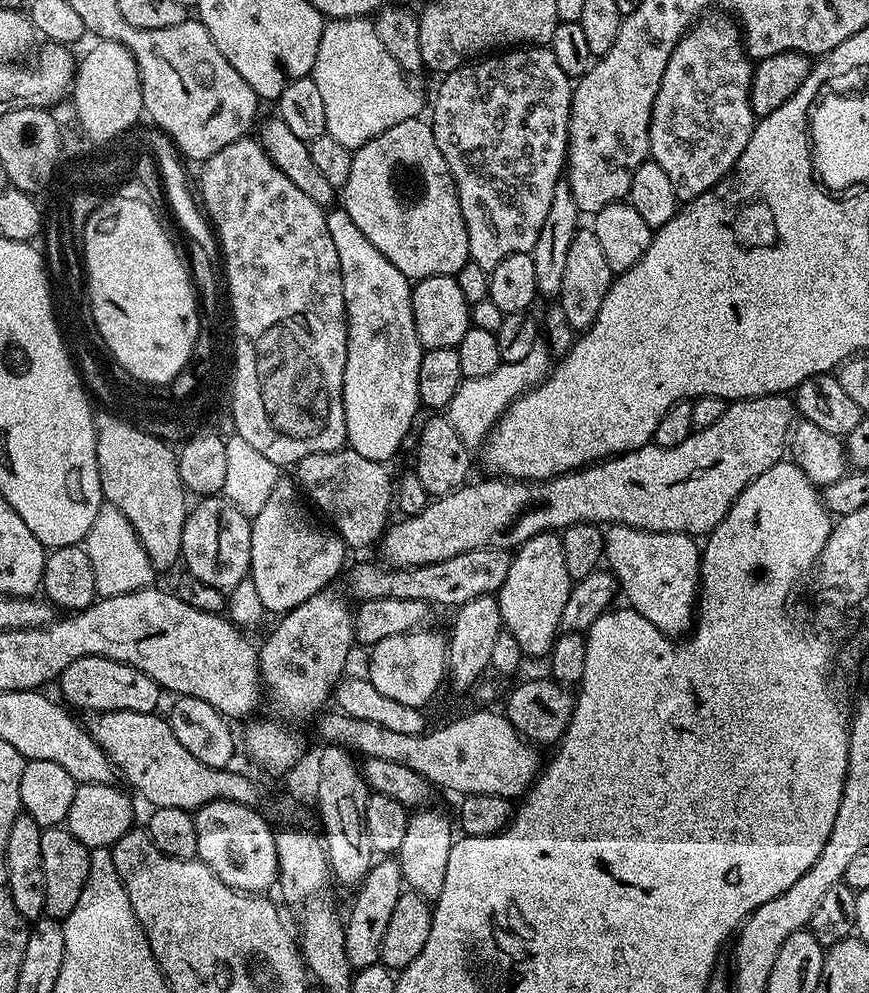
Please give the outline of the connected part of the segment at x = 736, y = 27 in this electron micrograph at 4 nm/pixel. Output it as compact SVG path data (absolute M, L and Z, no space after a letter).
M705 14L701 16L684 33L683 38L678 42L678 46L674 46L674 54L670 54L670 58L666 62L666 70L662 74L662 86L658 86L658 94L654 98L654 106L652 107L652 117L650 118L650 159L658 166L662 166L662 170L666 170L670 183L674 185L674 194L677 201L691 202L694 198L709 192L717 182L723 180L736 167L742 150L746 150L746 146L752 137L752 131L754 131L758 123L758 117L752 113L752 107L750 106L750 86L752 85L753 67L753 61L744 47L742 29L739 23L728 14Z

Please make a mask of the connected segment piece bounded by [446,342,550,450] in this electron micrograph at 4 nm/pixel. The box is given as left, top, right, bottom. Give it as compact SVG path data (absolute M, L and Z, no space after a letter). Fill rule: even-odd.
M537 342L530 354L520 362L513 364L500 363L498 370L485 374L482 378L464 379L458 386L458 394L448 404L446 415L450 426L458 430L458 438L468 445L469 449L476 450L488 439L494 425L500 420L501 414L514 403L519 396L523 396L529 388L535 388L541 380L547 377L550 371L550 349L547 343Z

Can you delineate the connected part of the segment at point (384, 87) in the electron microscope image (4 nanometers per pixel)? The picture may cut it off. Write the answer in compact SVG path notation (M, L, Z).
M368 18L329 19L325 23L311 78L318 86L322 106L326 106L327 135L353 150L398 122L417 119L426 108L426 100L408 85L409 77L378 42L376 25Z

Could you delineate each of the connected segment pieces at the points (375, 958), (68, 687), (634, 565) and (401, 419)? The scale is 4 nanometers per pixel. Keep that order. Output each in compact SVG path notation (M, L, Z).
M380 858L373 863L366 878L355 889L356 897L352 900L352 909L346 912L344 933L346 934L346 958L350 958L353 970L380 963L382 954L382 937L386 934L386 926L394 915L394 905L406 890L404 875L400 869L400 861L396 858Z
M87 656L86 658L78 658L78 662L70 662L70 666L66 666L66 670L59 676L59 684L60 692L65 696L63 699L73 709L85 708L85 713L88 714L97 712L156 712L159 709L160 696L162 697L160 685L153 682L149 676L142 674L134 666L101 656Z
M614 524L604 533L604 560L616 577L622 596L632 603L631 611L658 626L658 630L662 630L668 638L679 637L693 627L700 591L701 551L701 545L684 532L643 532L641 528Z
M333 207L331 211L327 213L326 230L330 230L330 239L334 242L334 250L338 250L338 266L342 270L342 290L344 291L344 315L348 318L346 364L344 373L342 374L342 406L346 414L346 434L348 435L347 447L353 448L358 454L362 454L362 458L388 462L388 459L399 450L400 443L407 438L408 431L412 428L412 423L414 423L414 428L414 425L417 423L416 411L421 411L422 408L420 395L418 394L418 366L422 362L425 349L420 347L420 339L414 330L412 284L408 277L402 274L402 270L398 270L398 266L394 266L394 262L390 262L380 250L375 249L374 245L370 242L370 238L366 238L366 234L362 234L362 230L358 230L358 226L354 226L354 218L350 218L350 214L346 214L344 207Z

